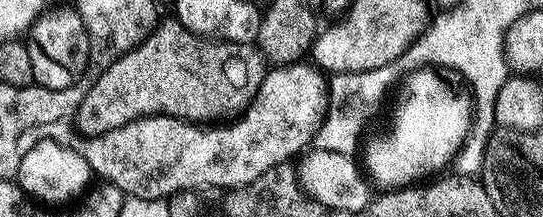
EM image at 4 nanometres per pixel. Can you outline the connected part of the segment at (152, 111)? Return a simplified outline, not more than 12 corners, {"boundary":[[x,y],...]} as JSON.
{"boundary":[[163,18],[99,70],[86,135],[143,115],[234,121],[268,64],[257,46]]}

